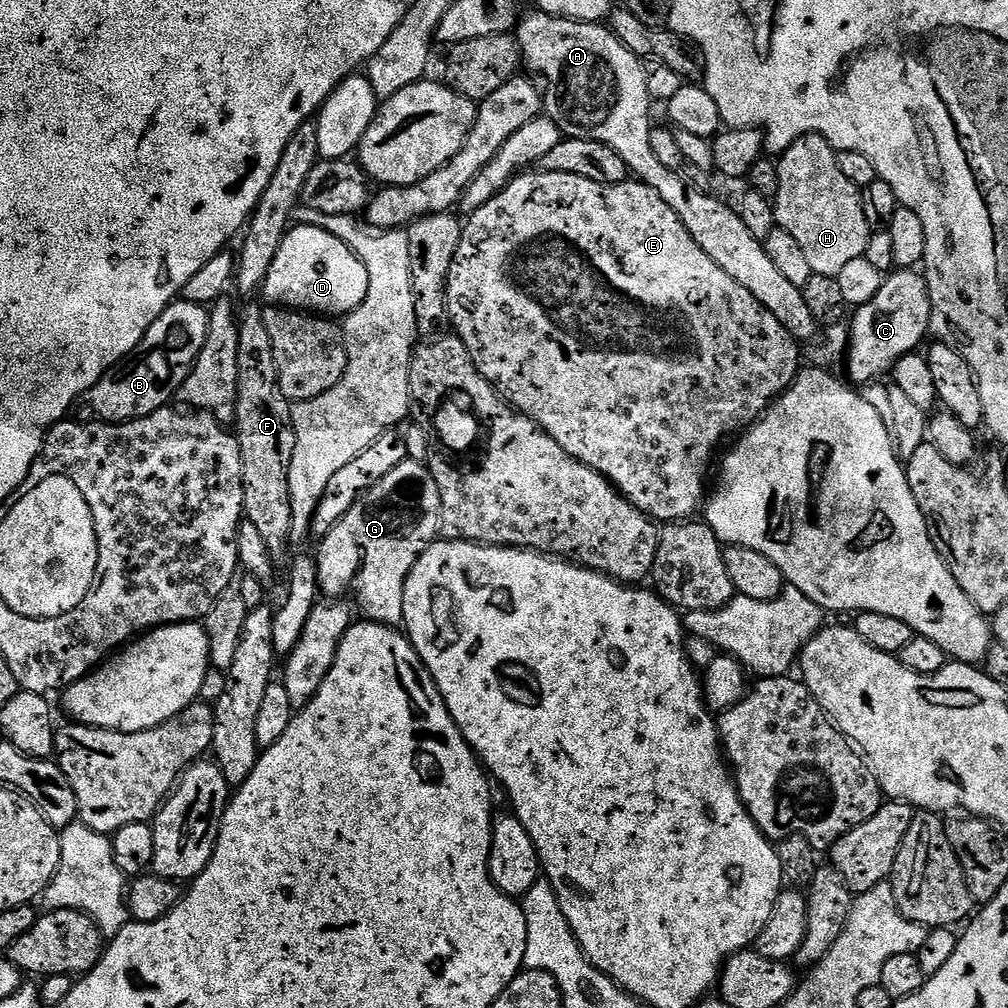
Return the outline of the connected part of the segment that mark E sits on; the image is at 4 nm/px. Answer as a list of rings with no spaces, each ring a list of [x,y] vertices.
[[[528,170],[514,177],[501,192],[497,192],[494,198],[490,198],[490,202],[486,202],[486,206],[482,206],[477,212],[471,213],[467,217],[462,242],[458,246],[458,254],[454,256],[454,266],[450,270],[448,279],[448,319],[451,331],[459,336],[466,346],[473,366],[480,371],[482,378],[486,378],[492,383],[493,388],[507,403],[511,404],[517,412],[529,416],[541,430],[550,434],[550,438],[554,438],[554,442],[558,442],[558,446],[562,446],[562,450],[566,450],[568,454],[578,458],[586,466],[598,470],[634,507],[642,510],[657,522],[684,522],[695,517],[699,508],[701,511],[706,500],[704,483],[708,480],[708,467],[711,466],[712,459],[716,456],[716,447],[731,432],[739,433],[755,424],[760,419],[760,415],[772,405],[772,401],[777,400],[796,381],[796,377],[802,371],[801,345],[788,333],[786,326],[782,326],[782,322],[778,322],[778,318],[774,318],[774,314],[770,314],[770,310],[766,310],[766,306],[762,306],[762,302],[758,302],[758,298],[754,298],[754,294],[750,294],[750,290],[746,290],[746,286],[734,282],[734,278],[730,278],[730,274],[726,274],[726,270],[722,270],[722,266],[718,266],[711,260],[710,254],[706,254],[706,250],[702,250],[702,246],[698,246],[698,242],[694,242],[694,238],[690,238],[690,230],[686,230],[686,226],[682,226],[682,218],[678,218],[678,214],[674,214],[674,210],[670,210],[670,206],[666,206],[666,202],[653,188],[632,178],[625,184],[603,184],[602,182],[590,182],[590,178],[582,178],[578,174],[554,174],[543,170]]]

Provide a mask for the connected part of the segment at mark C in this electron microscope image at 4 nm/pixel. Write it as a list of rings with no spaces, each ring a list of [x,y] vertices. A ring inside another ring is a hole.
[[[896,270],[885,279],[882,290],[869,304],[855,309],[850,335],[846,364],[847,379],[856,386],[867,386],[887,377],[903,356],[911,356],[927,337],[932,322],[932,303],[928,283],[916,270]]]

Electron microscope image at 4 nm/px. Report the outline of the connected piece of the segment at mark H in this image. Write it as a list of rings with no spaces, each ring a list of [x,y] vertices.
[[[803,136],[798,138],[798,142],[794,142],[786,149],[778,160],[778,194],[774,197],[774,209],[776,213],[776,223],[782,230],[792,235],[793,238],[802,246],[802,251],[806,253],[806,258],[810,261],[810,270],[818,276],[837,276],[842,274],[842,270],[850,262],[854,262],[854,258],[862,258],[866,246],[870,242],[873,230],[866,222],[866,210],[864,209],[864,197],[861,189],[854,186],[854,182],[848,181],[842,170],[838,166],[838,153],[832,147],[830,142],[826,142],[824,136]]]

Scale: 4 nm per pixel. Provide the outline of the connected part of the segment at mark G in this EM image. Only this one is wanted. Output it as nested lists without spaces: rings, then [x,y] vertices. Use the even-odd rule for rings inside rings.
[[[406,459],[402,466],[394,466],[378,486],[374,486],[319,541],[320,553],[315,553],[319,591],[328,598],[340,598],[344,592],[356,592],[355,607],[365,621],[374,624],[403,625],[404,591],[408,575],[418,558],[427,548],[435,544],[440,536],[440,519],[442,518],[442,498],[438,482],[429,470],[427,463]]]

